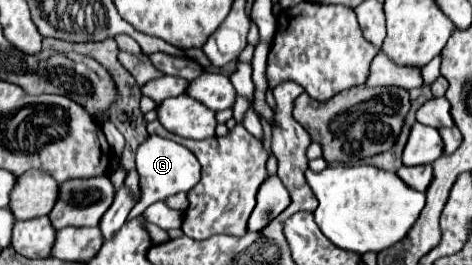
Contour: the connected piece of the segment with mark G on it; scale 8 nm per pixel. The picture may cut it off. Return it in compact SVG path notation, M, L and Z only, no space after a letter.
M150 135L136 151L136 169L140 173L140 187L142 187L142 199L129 213L127 221L141 215L148 205L156 201L164 201L170 195L176 195L180 191L190 191L200 181L200 163L194 157L194 153L170 139L162 139L158 135Z

